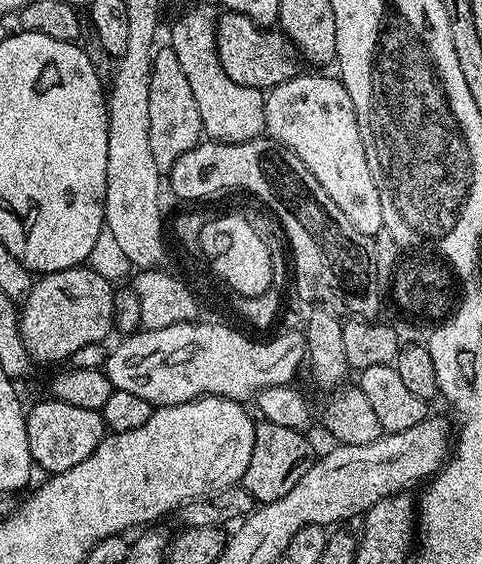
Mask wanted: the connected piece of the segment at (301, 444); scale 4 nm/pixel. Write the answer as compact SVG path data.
M259 420L254 427L254 446L248 471L241 479L242 488L249 491L255 502L265 503L284 499L300 479L314 466L316 452L310 446L305 432L292 427L279 427L276 423Z

